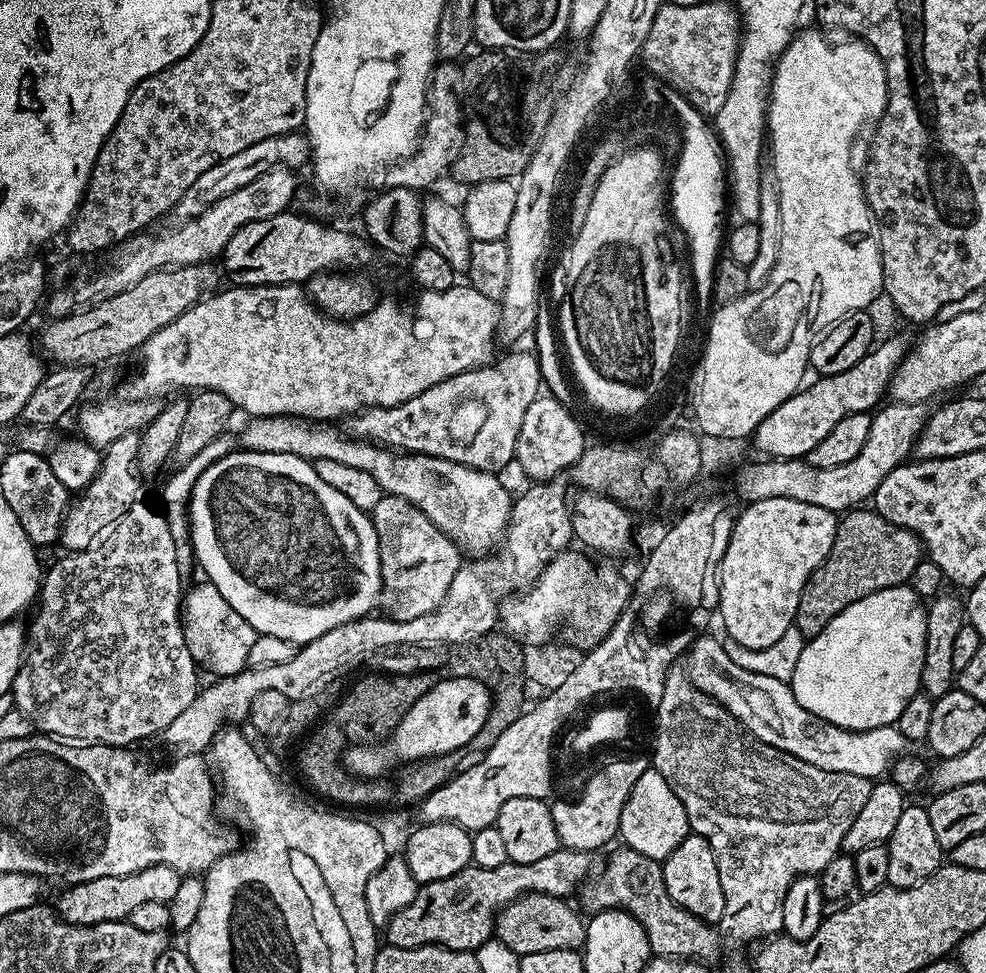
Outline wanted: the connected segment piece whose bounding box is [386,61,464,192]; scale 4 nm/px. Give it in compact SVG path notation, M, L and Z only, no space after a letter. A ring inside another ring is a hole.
M443 61L433 67L429 76L428 88L425 92L425 103L428 107L429 116L421 129L417 150L411 156L402 160L398 165L391 167L386 176L389 187L409 188L420 192L422 188L432 185L440 179L454 165L460 156L461 145L464 141L464 117L458 106L456 86L462 81L461 67L453 61Z

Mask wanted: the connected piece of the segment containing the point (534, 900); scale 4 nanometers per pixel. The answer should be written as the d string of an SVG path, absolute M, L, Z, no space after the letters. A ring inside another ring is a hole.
M528 892L510 902L496 915L495 939L501 940L519 956L538 954L542 950L580 950L586 938L586 920L568 905L563 896Z

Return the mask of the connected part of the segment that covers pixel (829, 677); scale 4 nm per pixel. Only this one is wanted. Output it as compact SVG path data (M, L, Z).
M908 584L866 594L866 598L846 606L846 610L838 614L838 618L830 618L828 625L805 643L790 681L794 698L798 698L800 705L819 720L851 732L865 732L887 724L895 725L906 702L910 702L910 698L921 691L927 617L925 601L920 601L915 590Z

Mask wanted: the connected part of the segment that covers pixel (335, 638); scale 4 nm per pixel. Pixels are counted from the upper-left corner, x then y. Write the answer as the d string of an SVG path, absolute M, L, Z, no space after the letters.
M533 483L525 493L513 499L512 517L508 519L508 527L498 551L460 567L454 582L450 582L445 600L432 613L409 620L379 620L379 615L370 614L362 620L351 620L338 626L322 634L322 638L303 645L290 662L249 667L235 676L219 677L208 688L203 687L194 702L190 702L170 722L170 726L162 733L163 740L178 748L176 750L183 755L199 755L225 727L224 722L230 720L226 723L240 724L243 719L245 721L249 717L250 702L265 690L279 690L291 701L305 700L311 696L320 696L327 680L336 680L354 671L359 660L367 661L386 646L398 646L406 642L459 646L493 631L500 614L500 584L504 588L527 589L535 584L552 559L571 545L568 543L573 543L570 500L564 497L564 488L558 483Z

